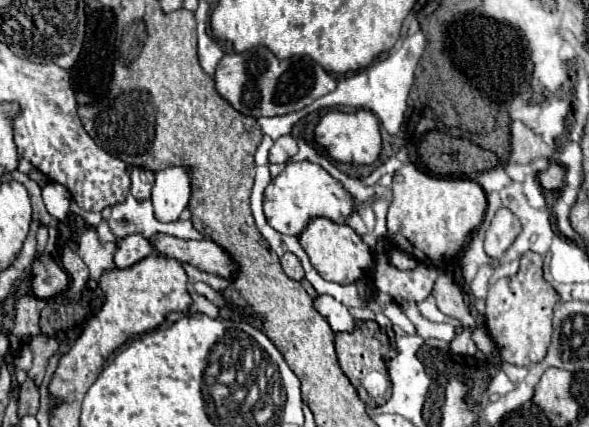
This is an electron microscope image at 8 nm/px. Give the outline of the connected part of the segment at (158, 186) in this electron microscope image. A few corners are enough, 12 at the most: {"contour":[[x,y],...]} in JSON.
{"contour":[[174,166],[156,172],[154,216],[174,222],[188,206],[190,176]]}

